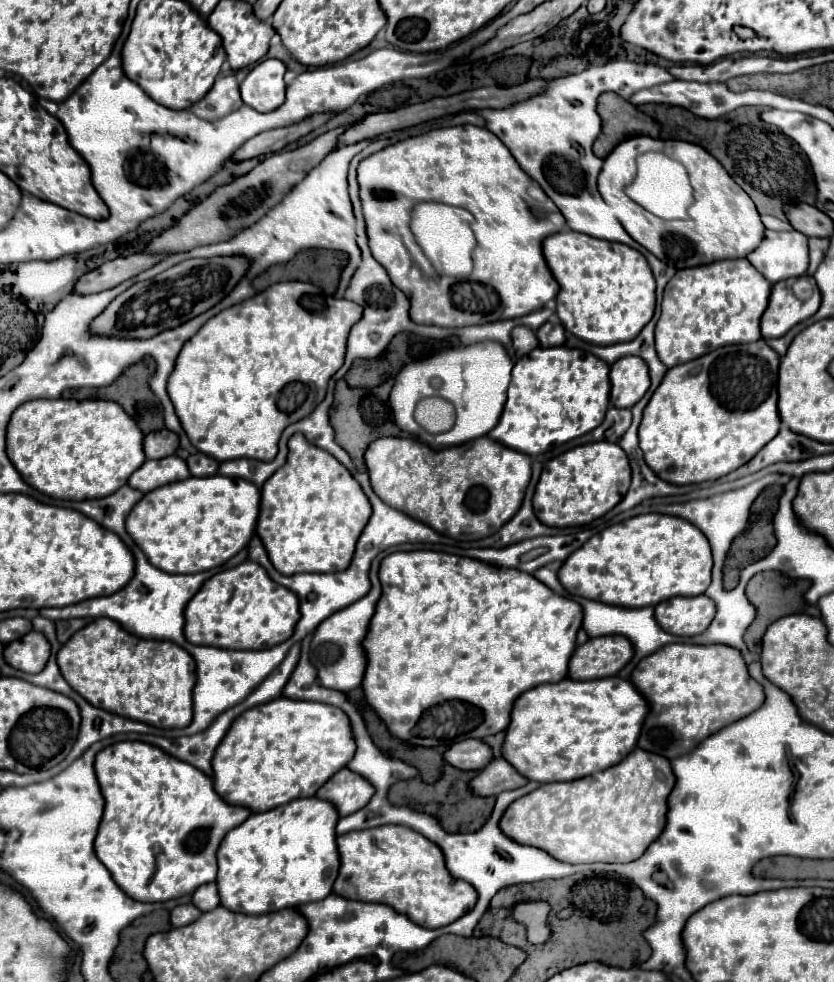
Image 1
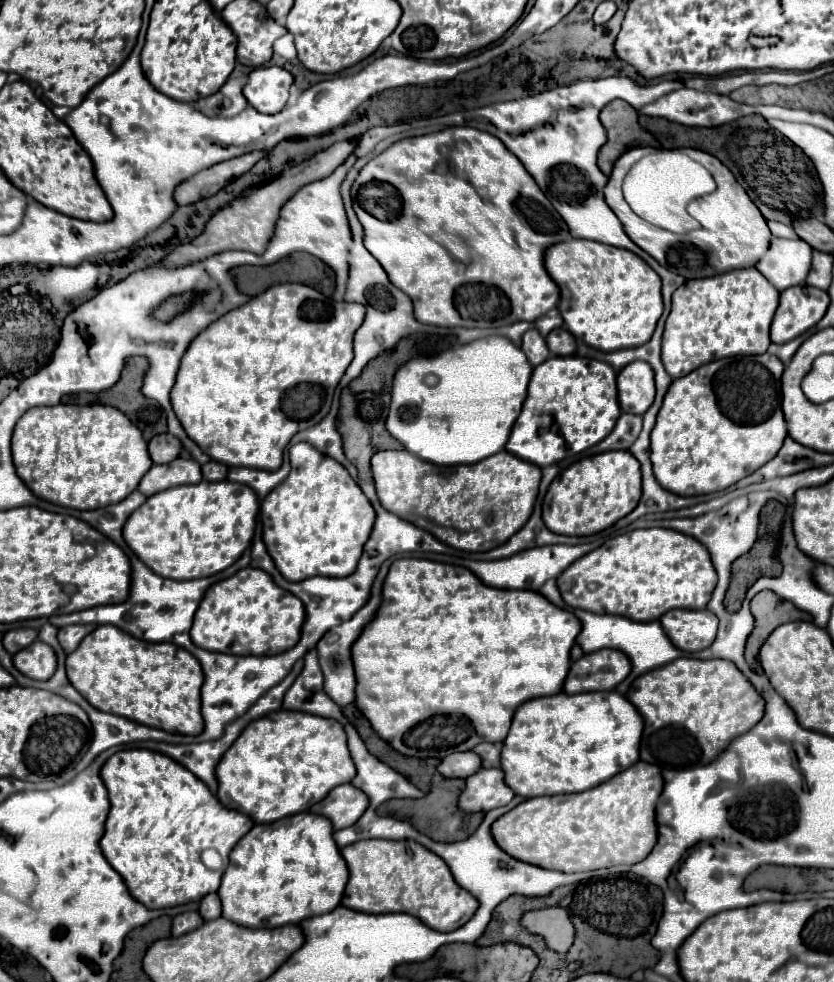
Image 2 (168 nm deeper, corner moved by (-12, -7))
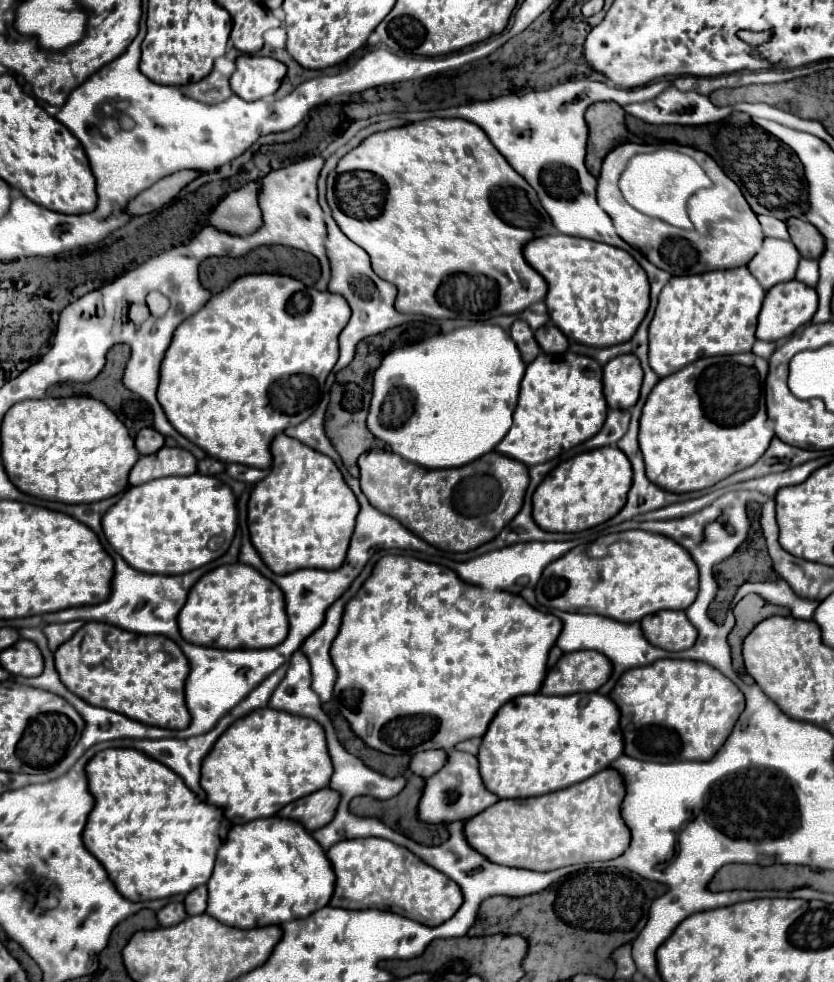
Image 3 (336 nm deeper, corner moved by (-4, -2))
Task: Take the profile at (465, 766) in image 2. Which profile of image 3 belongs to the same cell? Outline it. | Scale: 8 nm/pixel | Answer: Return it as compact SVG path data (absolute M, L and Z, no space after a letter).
M430 750L430 752L418 752L410 760L410 770L422 778L430 778L432 774L438 772L446 762L446 752L444 750Z

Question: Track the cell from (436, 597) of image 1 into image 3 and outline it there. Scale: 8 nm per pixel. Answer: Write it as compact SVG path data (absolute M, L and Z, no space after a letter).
M382 556L368 580L362 584L358 594L346 604L344 616L342 616L342 626L338 636L334 638L334 644L330 648L330 658L336 668L336 684L334 684L334 700L338 700L340 714L350 722L352 730L374 750L380 750L384 754L404 754L412 756L416 752L424 750L452 750L458 742L474 738L474 736L484 736L490 720L498 712L502 704L508 700L522 696L522 694L536 694L542 686L542 680L546 676L546 660L548 652L554 646L558 634L562 630L562 622L554 614L544 614L534 610L524 598L518 594L502 592L502 590L484 590L480 586L466 584L460 580L452 570L446 570L438 564L430 564L412 556Z

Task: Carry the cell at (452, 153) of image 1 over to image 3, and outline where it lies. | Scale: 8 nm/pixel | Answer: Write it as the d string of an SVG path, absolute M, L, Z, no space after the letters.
M426 118L420 122L410 122L400 128L390 128L376 132L360 142L354 150L350 150L336 166L334 172L328 174L326 182L326 200L332 210L332 216L338 228L356 242L362 250L368 252L372 260L372 270L386 282L392 282L398 288L396 296L396 310L402 314L424 314L430 318L464 318L470 322L486 322L498 314L516 314L528 308L534 302L544 300L546 296L546 282L544 278L524 260L522 248L532 238L554 234L556 228L542 208L534 188L506 162L506 158L492 146L488 136L472 122L462 118Z

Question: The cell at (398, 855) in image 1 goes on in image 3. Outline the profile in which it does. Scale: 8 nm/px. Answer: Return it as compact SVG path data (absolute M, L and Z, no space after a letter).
M384 838L342 840L334 844L326 856L336 874L330 906L346 910L378 908L402 914L426 926L440 926L452 918L462 904L462 892L456 882L424 864L410 850Z

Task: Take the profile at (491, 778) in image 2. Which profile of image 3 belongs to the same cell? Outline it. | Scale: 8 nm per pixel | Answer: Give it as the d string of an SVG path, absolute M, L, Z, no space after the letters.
M454 750L452 754L448 752L446 764L430 776L424 784L422 798L418 802L418 818L428 824L440 824L440 822L456 822L456 820L468 820L482 812L484 808L492 806L498 800L496 794L488 792L482 784L482 778L478 774L478 760L476 756L468 752Z

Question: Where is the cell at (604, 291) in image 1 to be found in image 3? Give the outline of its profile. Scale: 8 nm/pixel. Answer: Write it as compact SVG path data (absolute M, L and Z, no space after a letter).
M550 234L544 238L530 240L524 246L524 258L546 280L548 314L550 314L552 322L558 328L562 328L562 332L570 340L576 340L580 344L594 346L594 348L616 346L616 344L628 342L648 312L650 286L648 286L646 272L642 272L640 264L628 252L624 252L620 248L614 248L614 246L608 246L602 242L576 238L576 236Z

